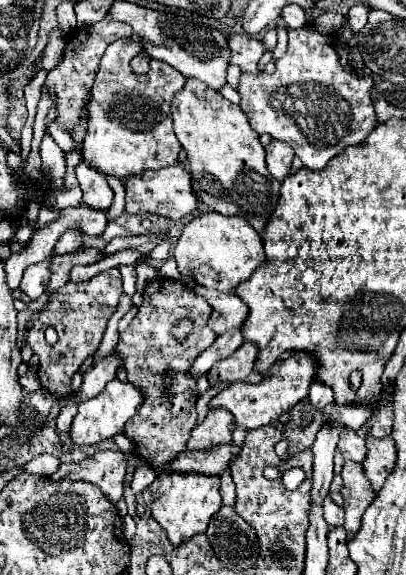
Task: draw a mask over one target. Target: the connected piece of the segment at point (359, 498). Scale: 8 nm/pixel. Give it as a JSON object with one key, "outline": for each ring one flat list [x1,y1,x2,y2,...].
{"outline":[[345,462,343,466,343,498,345,498,345,530,347,536,355,536,361,528,361,514,365,512,365,508,373,502,375,492,371,490,365,474,363,474,363,466,359,462]]}

